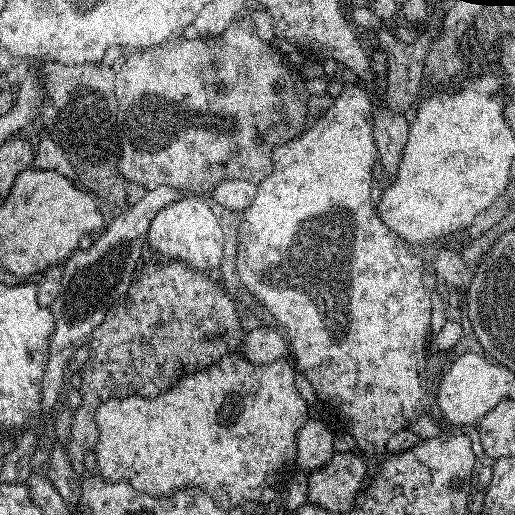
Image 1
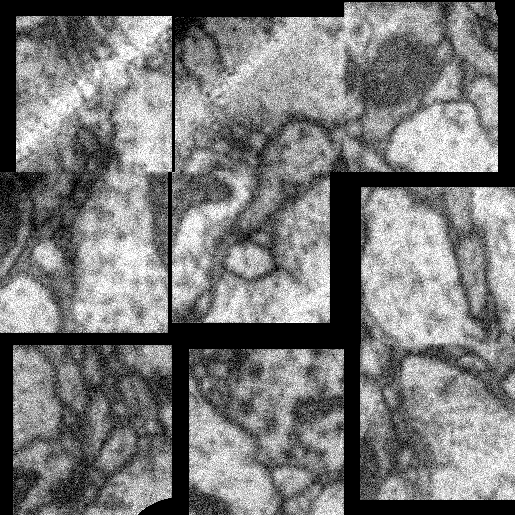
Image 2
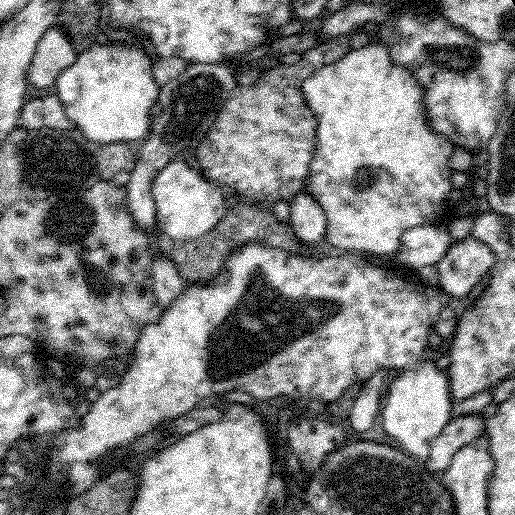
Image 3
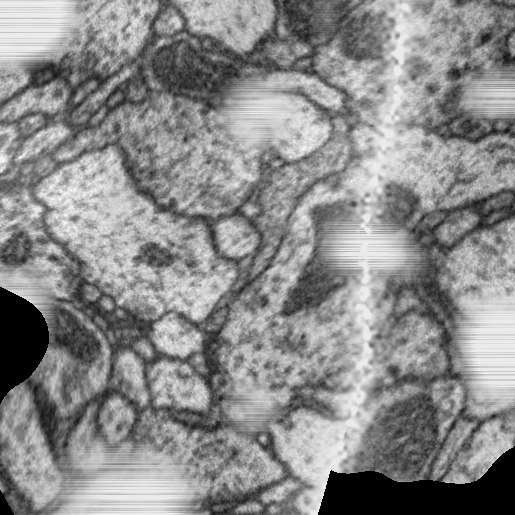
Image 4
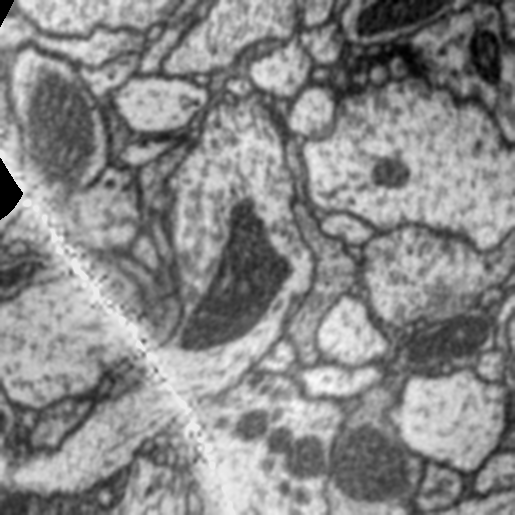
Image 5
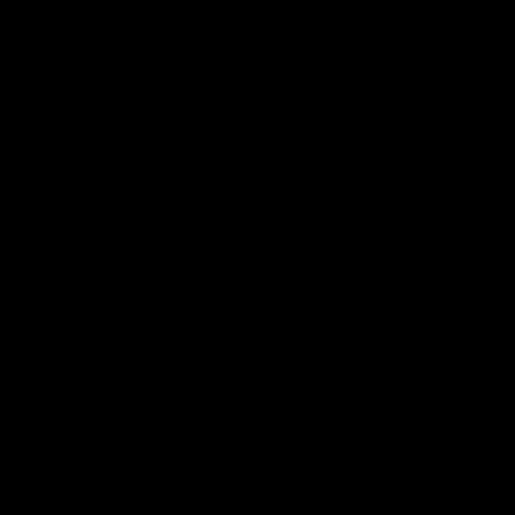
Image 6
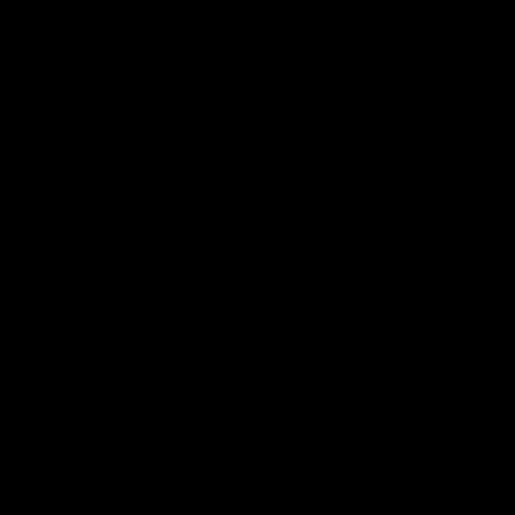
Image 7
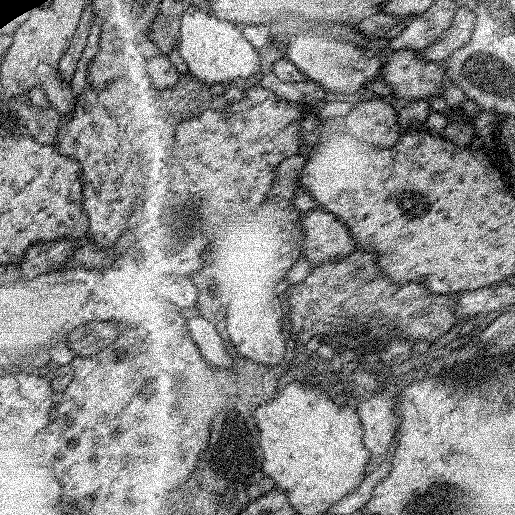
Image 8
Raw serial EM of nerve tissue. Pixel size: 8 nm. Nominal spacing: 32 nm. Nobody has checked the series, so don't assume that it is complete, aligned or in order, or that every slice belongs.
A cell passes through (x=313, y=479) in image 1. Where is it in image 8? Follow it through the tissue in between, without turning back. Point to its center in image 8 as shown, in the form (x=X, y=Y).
(x=338, y=67)

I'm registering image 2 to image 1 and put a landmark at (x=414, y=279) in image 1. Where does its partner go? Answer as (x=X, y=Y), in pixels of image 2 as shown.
(x=89, y=199)

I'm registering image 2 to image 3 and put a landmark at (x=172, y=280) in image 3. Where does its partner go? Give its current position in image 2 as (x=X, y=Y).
(x=288, y=487)

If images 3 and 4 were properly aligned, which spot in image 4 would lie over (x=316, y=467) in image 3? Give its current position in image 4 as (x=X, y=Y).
(x=431, y=369)

